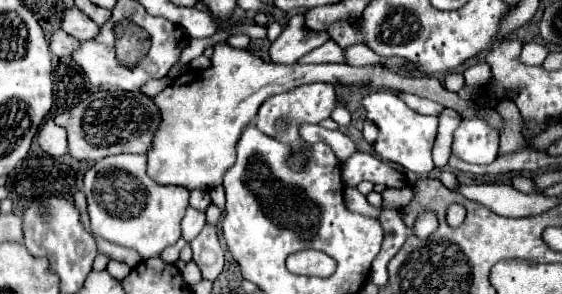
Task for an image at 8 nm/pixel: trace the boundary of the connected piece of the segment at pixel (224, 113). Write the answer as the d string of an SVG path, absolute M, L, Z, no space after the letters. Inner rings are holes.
M226 41L218 42L214 45L212 54L212 68L202 70L202 72L186 72L178 76L168 88L164 88L160 94L152 98L160 112L160 126L152 138L152 146L146 152L148 156L148 176L162 186L182 186L186 190L196 190L196 188L206 188L212 190L218 184L222 184L222 176L230 164L234 164L236 156L236 142L242 136L242 132L250 126L252 118L256 118L256 112L260 104L274 96L282 94L288 90L294 90L302 84L310 82L330 82L330 84L342 84L346 88L368 88L368 90L392 90L392 92L410 92L416 96L424 96L430 100L440 102L446 108L456 110L460 116L466 116L466 112L474 112L474 102L462 100L458 94L448 92L442 88L438 78L434 76L408 76L408 74L398 74L396 70L384 66L384 64L368 64L368 66L346 66L346 64L292 64L292 66L276 66L270 62L264 62L262 58L254 56L248 50L234 50L230 48Z

